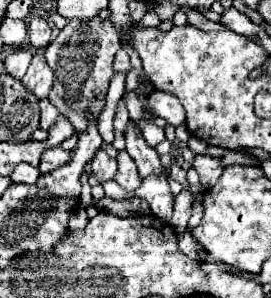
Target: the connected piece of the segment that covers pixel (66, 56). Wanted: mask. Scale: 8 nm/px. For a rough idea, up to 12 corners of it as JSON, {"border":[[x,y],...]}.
{"border":[[111,20],[65,26],[45,50],[51,104],[85,132],[105,110],[121,48]]}

